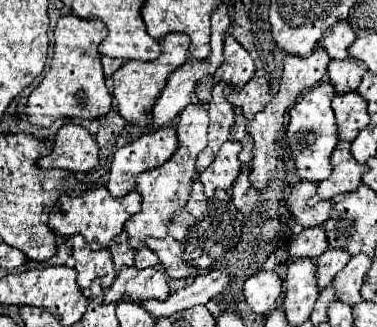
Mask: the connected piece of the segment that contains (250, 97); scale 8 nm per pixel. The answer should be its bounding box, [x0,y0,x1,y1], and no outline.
[225,76,271,120]

